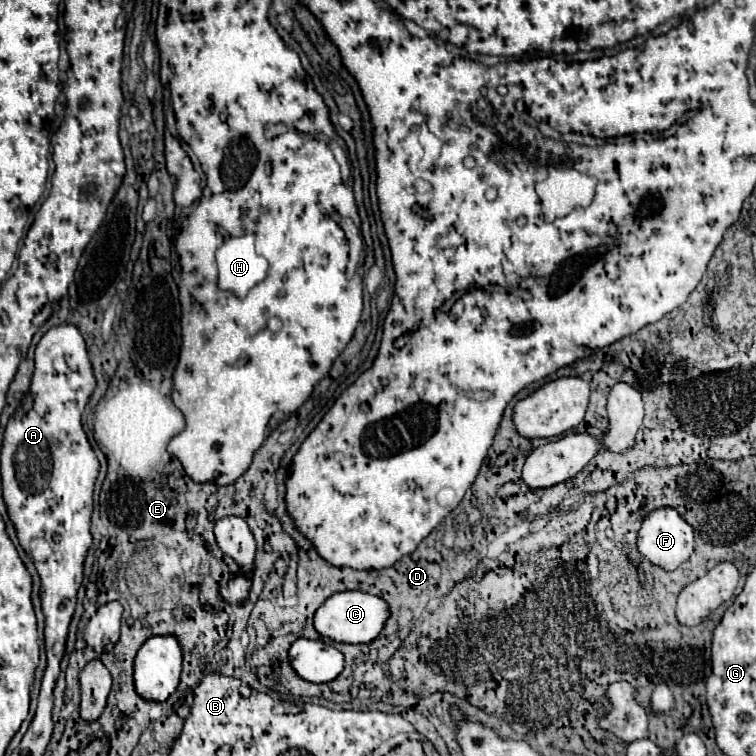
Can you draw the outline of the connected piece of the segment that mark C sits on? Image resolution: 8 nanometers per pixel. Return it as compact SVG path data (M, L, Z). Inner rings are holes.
M348 590L348 592L336 592L332 594L314 614L314 626L316 630L332 638L336 642L346 642L346 644L370 644L382 634L382 628L386 626L386 620L390 618L390 608L388 604L368 592L360 590Z

